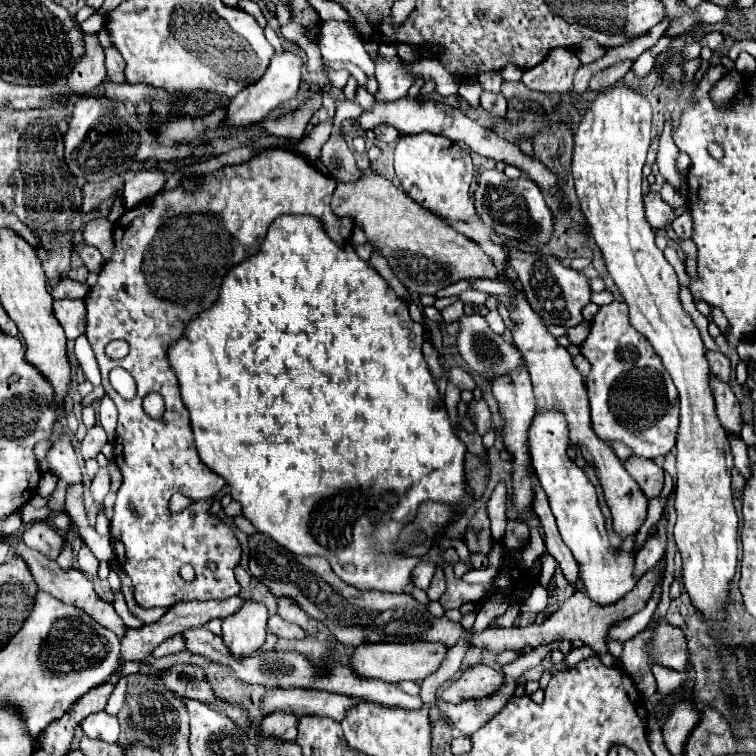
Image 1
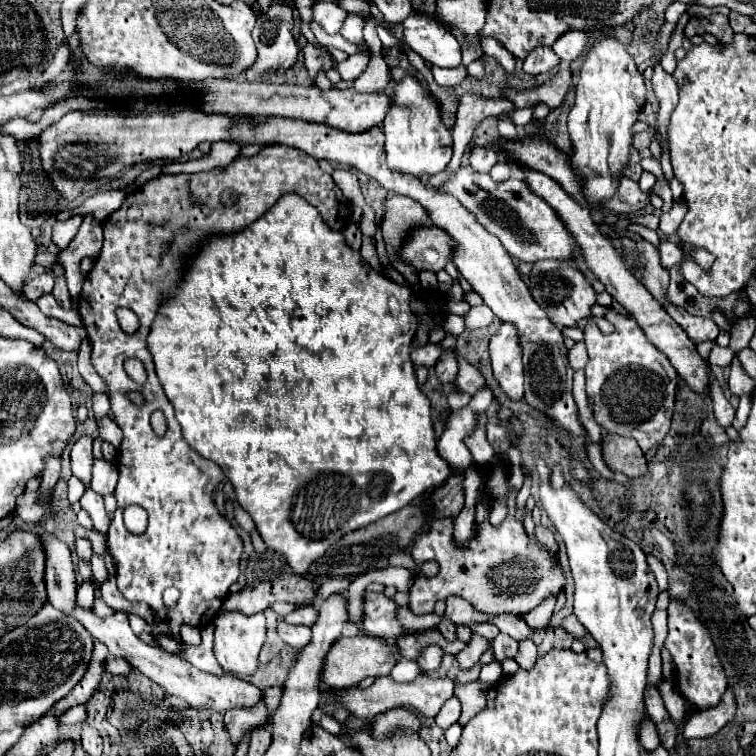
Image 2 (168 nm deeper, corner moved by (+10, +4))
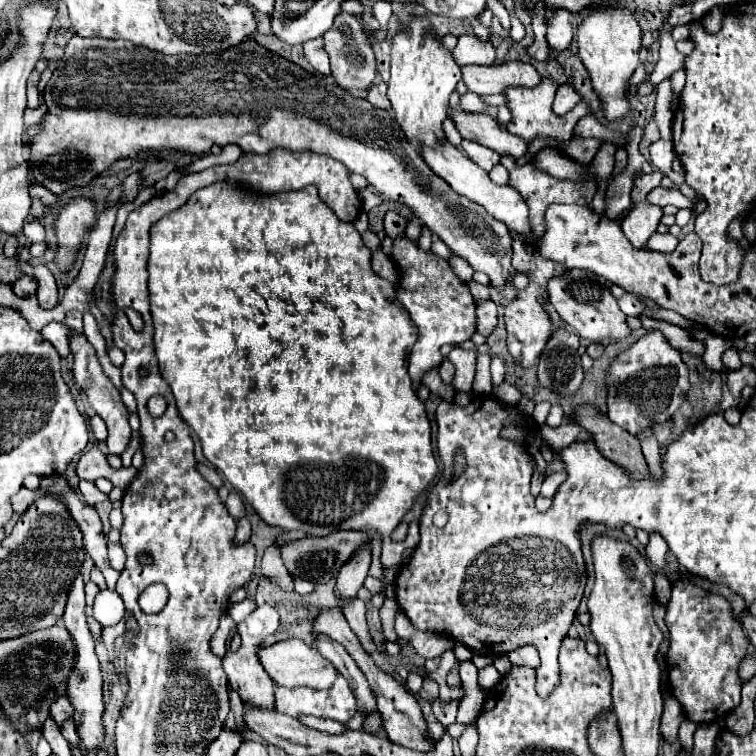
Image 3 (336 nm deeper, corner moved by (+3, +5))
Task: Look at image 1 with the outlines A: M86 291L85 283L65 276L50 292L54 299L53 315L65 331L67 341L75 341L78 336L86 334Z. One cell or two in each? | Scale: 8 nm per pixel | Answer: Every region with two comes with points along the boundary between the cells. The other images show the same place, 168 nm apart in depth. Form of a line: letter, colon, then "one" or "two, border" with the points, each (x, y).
A: two, border (83, 299), (62, 298), (54, 300)

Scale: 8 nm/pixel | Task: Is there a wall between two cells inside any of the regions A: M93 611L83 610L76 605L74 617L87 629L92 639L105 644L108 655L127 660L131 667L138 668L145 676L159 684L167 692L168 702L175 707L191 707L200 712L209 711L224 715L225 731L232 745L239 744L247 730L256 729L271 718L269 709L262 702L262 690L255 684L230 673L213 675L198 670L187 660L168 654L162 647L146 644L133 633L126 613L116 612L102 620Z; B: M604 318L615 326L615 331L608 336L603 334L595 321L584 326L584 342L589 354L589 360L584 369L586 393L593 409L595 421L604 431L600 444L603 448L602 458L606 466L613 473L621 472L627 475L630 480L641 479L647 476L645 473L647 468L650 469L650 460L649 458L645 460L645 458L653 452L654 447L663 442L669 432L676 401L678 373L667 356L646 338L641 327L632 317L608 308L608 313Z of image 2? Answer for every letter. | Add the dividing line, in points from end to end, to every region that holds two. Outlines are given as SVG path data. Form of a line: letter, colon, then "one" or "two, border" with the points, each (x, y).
A: two, border (261, 701), (248, 708), (232, 707), (223, 714)
B: two, border (604, 433), (609, 432), (630, 436), (647, 454)

